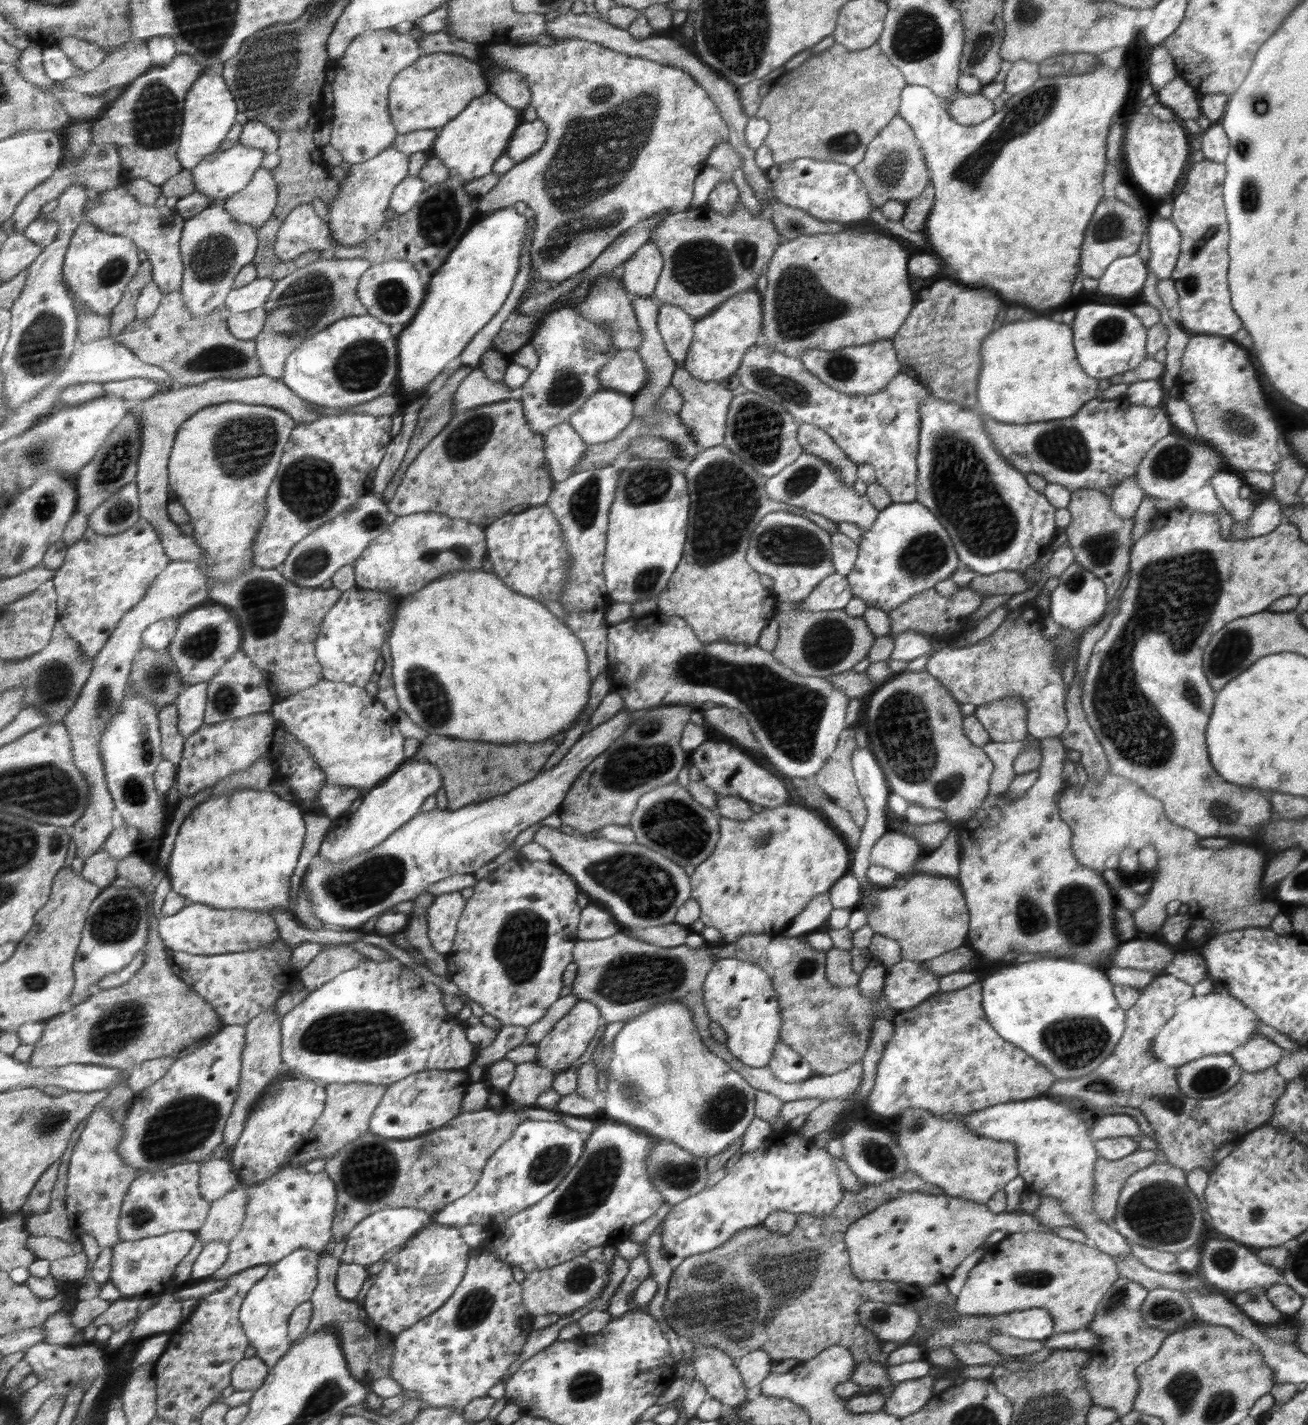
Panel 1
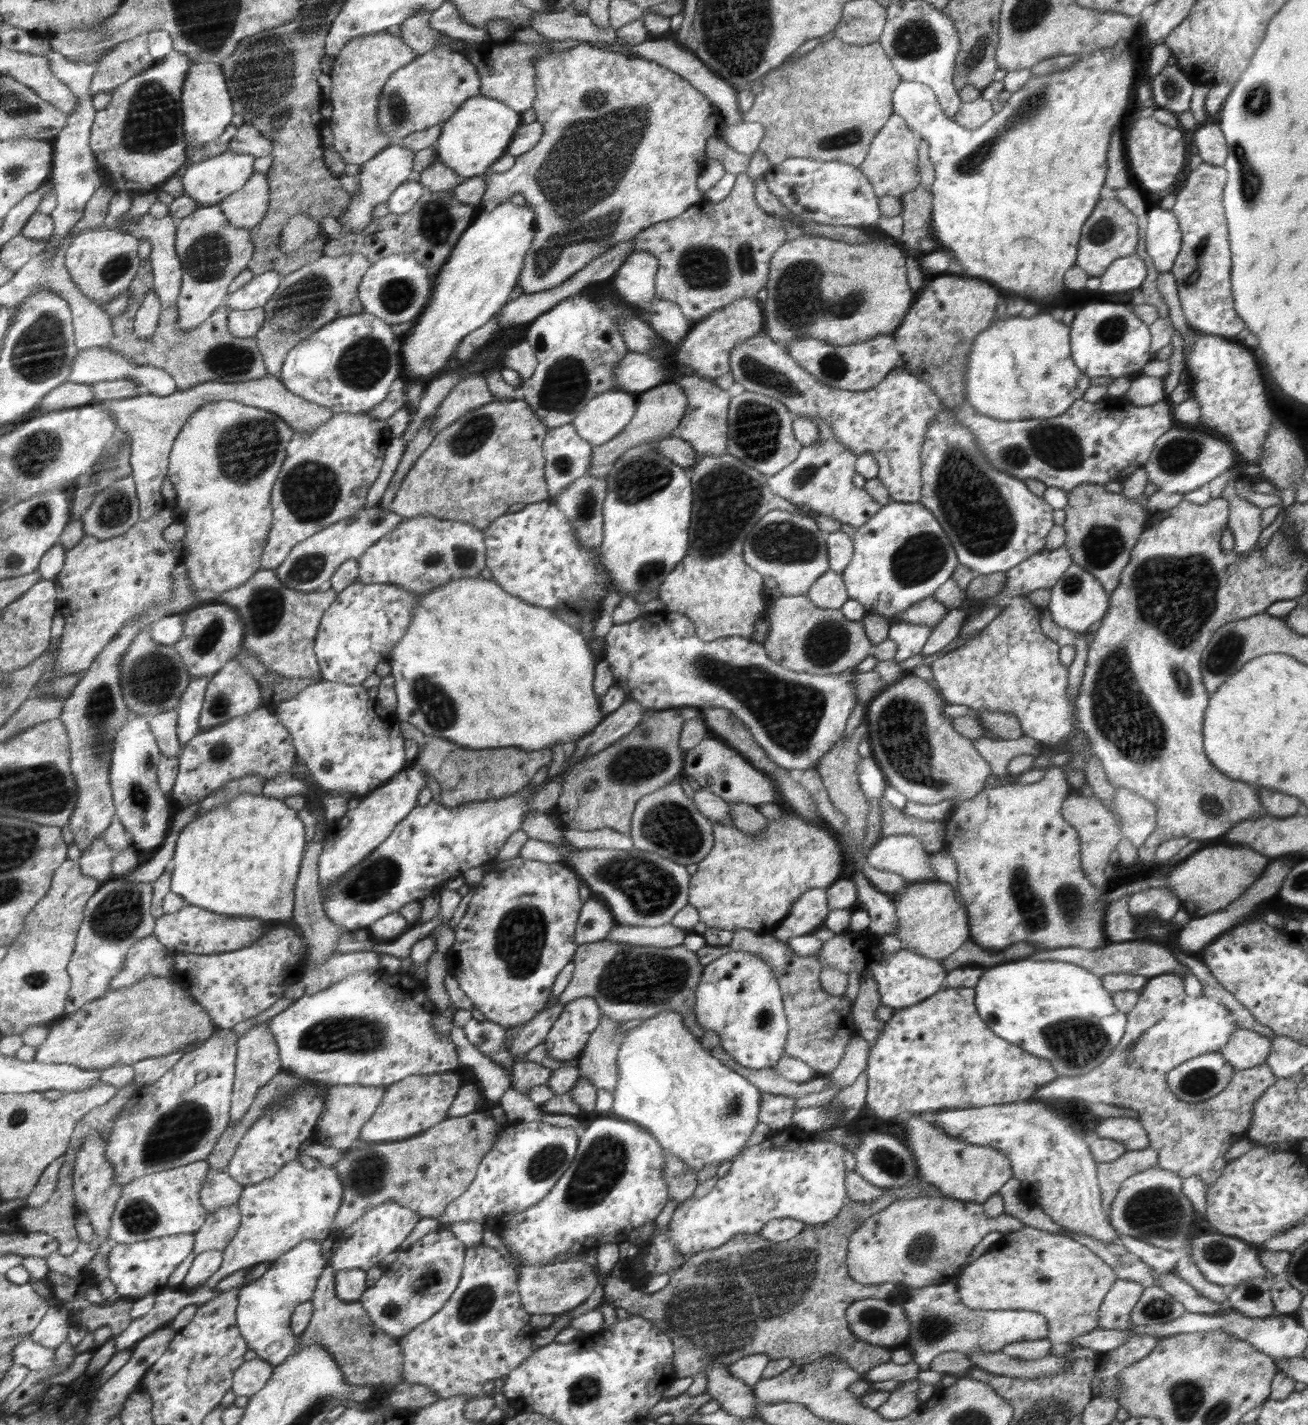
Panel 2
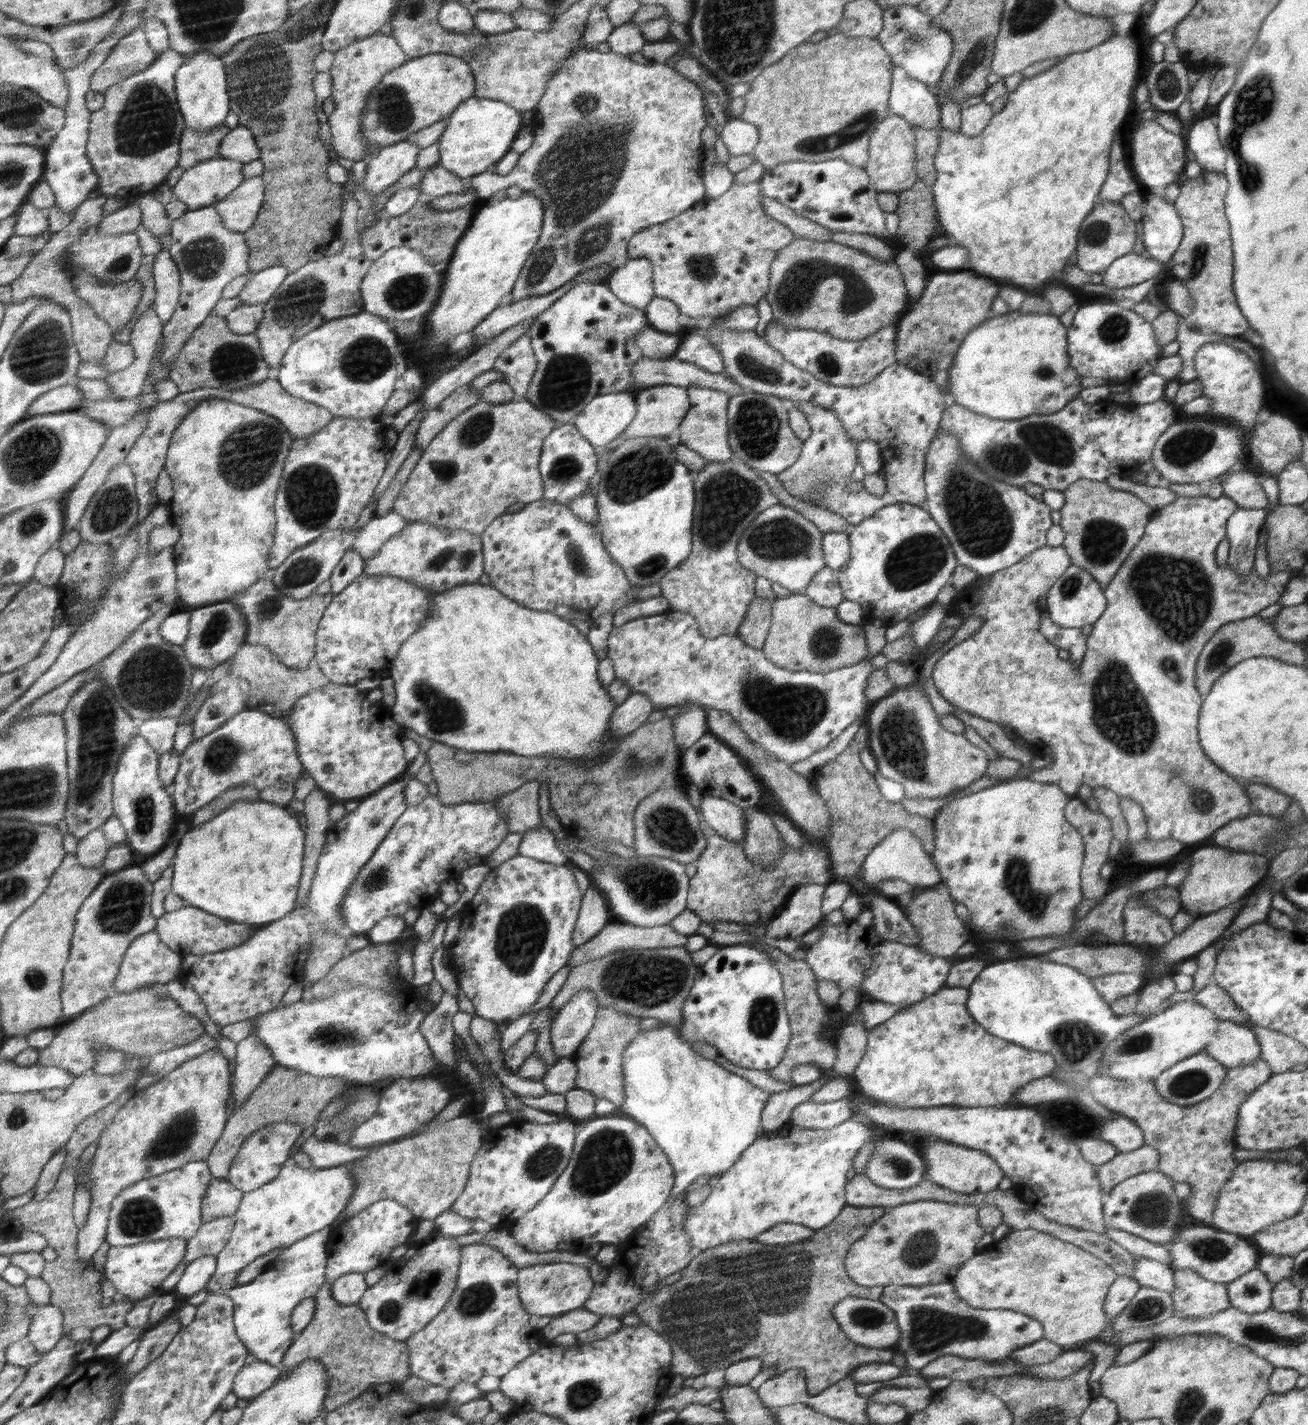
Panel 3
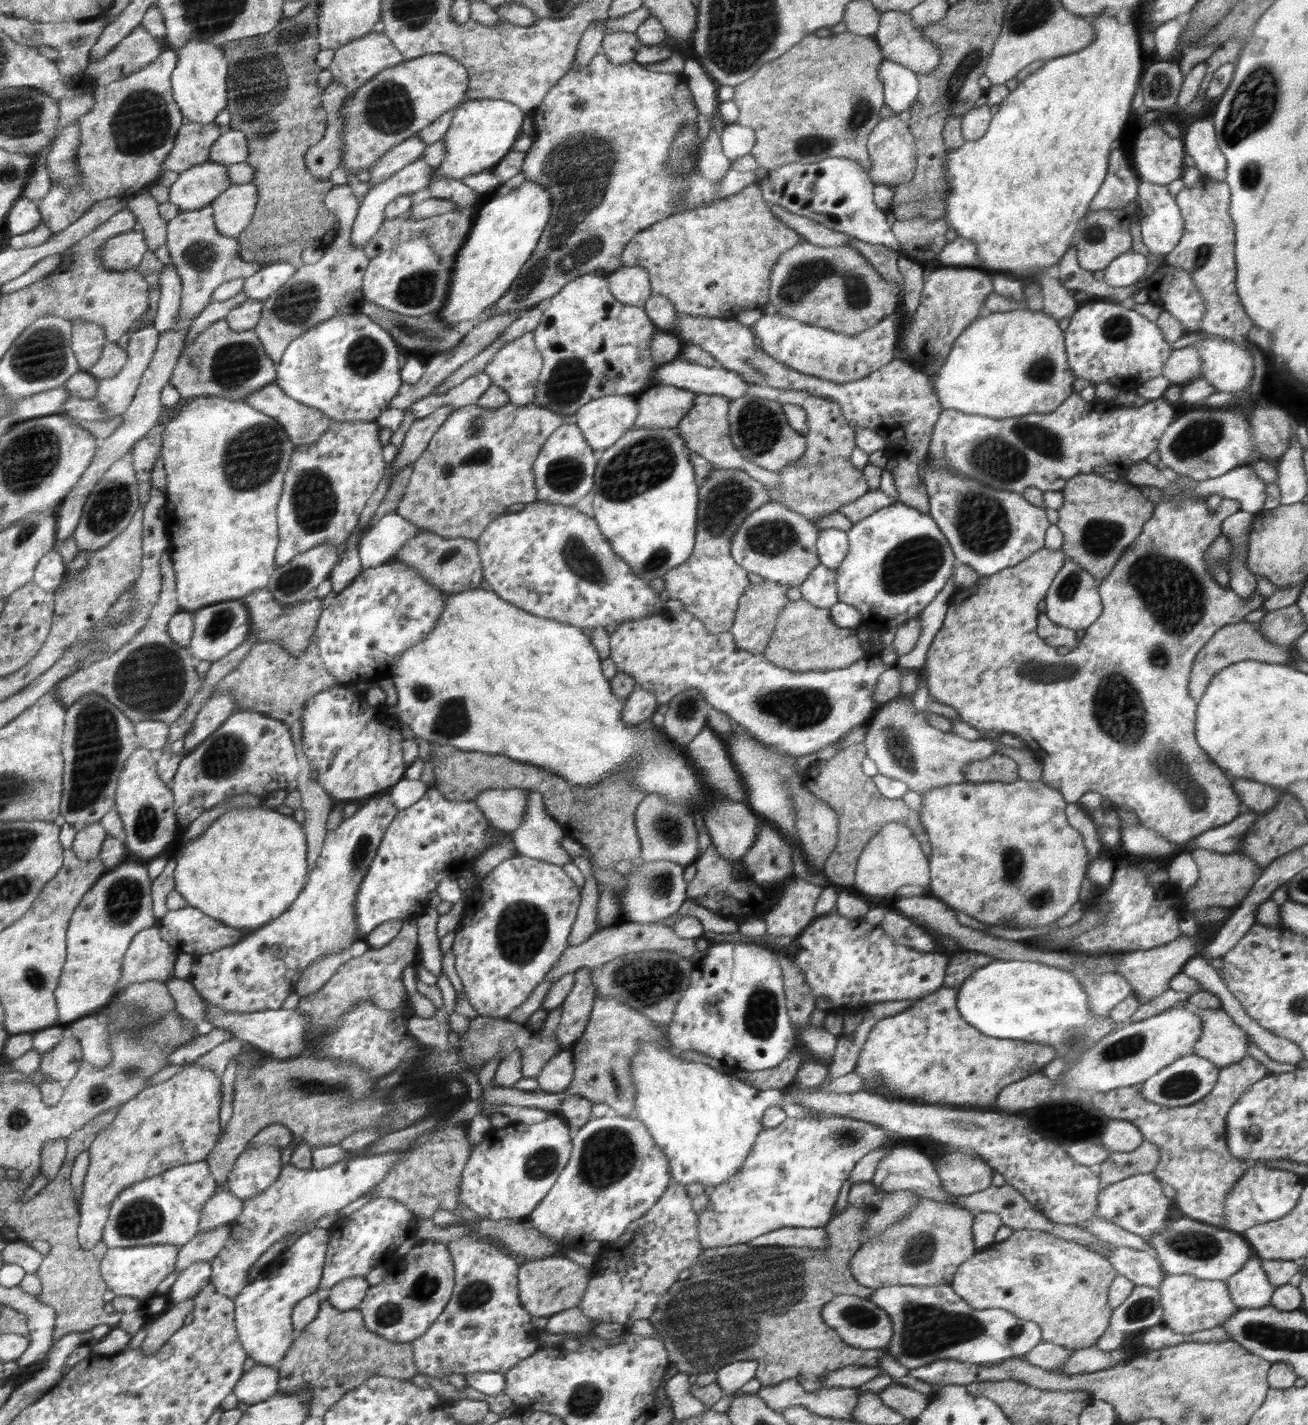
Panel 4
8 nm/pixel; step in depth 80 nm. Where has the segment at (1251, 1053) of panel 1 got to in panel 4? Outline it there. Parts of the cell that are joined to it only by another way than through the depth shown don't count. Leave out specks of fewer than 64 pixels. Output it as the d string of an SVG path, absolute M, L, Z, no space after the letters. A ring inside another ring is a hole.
M1200 1010L1201 1035L1193 1053L1206 1058L1218 1067L1227 1067L1243 1059L1247 1052L1247 1035L1232 1017L1219 1010Z

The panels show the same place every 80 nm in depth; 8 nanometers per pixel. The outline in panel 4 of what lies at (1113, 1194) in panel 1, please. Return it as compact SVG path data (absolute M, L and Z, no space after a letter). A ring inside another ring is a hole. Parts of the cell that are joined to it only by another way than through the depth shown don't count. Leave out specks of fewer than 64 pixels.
M1144 1141L1132 1152L1112 1153L1096 1167L1096 1171L1100 1184L1107 1187L1131 1176L1153 1172L1159 1160L1158 1145Z

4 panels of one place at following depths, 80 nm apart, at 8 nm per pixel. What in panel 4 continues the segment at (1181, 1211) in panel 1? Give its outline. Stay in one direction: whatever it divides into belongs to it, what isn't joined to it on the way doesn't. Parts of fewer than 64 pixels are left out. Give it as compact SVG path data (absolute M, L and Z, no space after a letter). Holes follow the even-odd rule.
M1142 1173L1103 1188L1097 1196L1096 1215L1144 1240L1150 1240L1170 1222L1172 1204L1174 1205L1173 1198L1163 1195L1162 1184L1155 1174Z

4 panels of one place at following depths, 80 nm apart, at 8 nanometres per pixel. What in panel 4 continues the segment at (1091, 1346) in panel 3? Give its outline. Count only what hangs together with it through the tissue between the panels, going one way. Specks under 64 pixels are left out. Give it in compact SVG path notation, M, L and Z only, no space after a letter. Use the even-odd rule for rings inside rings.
M1136 1285L1125 1301L1111 1312L1108 1328L1094 1346L1102 1352L1114 1352L1121 1347L1126 1334L1160 1324L1163 1312L1156 1288Z

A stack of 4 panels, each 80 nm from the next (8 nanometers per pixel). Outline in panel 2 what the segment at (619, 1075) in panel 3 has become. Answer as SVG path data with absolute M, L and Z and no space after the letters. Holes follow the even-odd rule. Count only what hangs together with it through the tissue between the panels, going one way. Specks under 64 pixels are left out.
M602 1015L599 1018L598 1026L590 1035L586 1046L578 1057L581 1078L587 1078L597 1089L603 1088L610 1093L615 1091L620 1079L620 1070L617 1068L617 1054L626 1035L626 1031L618 1029L620 1024L620 1021Z

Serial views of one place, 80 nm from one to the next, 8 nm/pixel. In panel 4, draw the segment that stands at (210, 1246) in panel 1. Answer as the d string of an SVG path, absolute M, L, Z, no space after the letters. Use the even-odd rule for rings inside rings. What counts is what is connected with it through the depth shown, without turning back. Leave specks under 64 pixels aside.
M200 1260L197 1263L192 1263L186 1268L186 1271L178 1273L178 1279L166 1294L170 1304L193 1299L202 1291L202 1288L208 1286L211 1272L211 1261Z

